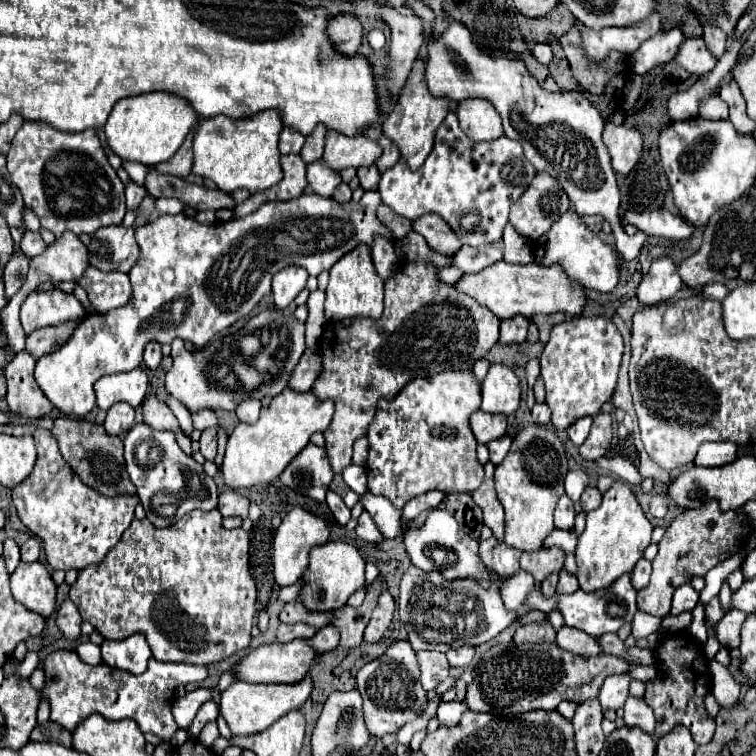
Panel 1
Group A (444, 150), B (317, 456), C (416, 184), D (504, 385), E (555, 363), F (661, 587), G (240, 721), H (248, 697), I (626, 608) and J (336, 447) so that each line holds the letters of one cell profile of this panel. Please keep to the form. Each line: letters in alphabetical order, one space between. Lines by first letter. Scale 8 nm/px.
A C
B
D
E
F
G H
I
J

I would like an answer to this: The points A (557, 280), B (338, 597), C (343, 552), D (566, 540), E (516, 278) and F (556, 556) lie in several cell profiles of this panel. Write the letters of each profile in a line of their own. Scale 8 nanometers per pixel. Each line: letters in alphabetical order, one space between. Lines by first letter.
A E
B C
D
F

